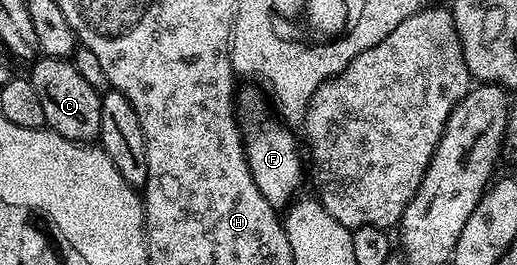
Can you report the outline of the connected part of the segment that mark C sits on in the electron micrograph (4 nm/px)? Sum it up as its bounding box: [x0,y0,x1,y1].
[29,57,101,141]

